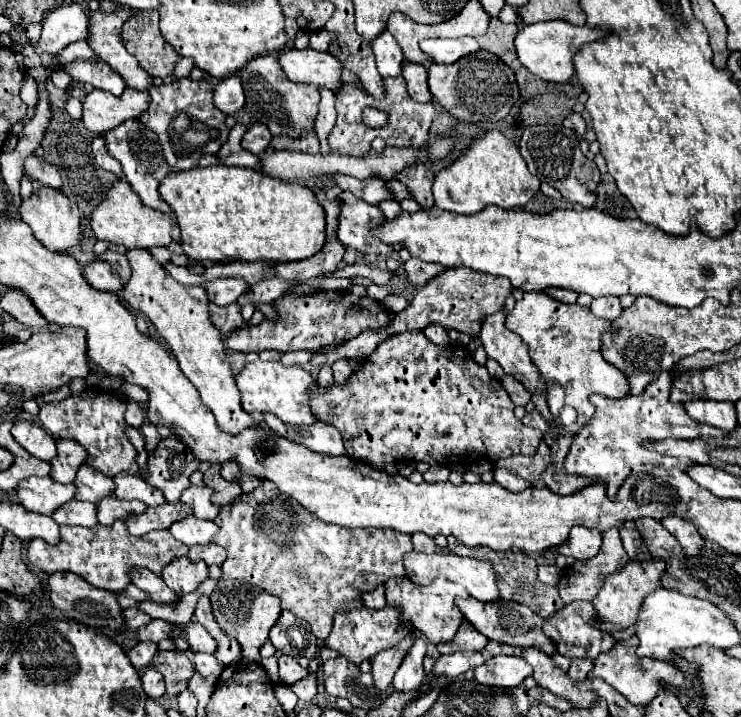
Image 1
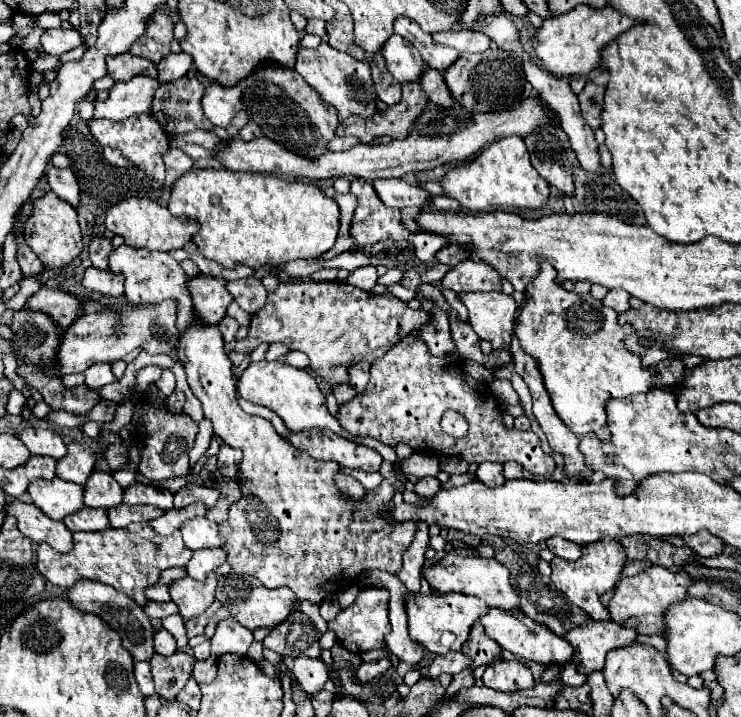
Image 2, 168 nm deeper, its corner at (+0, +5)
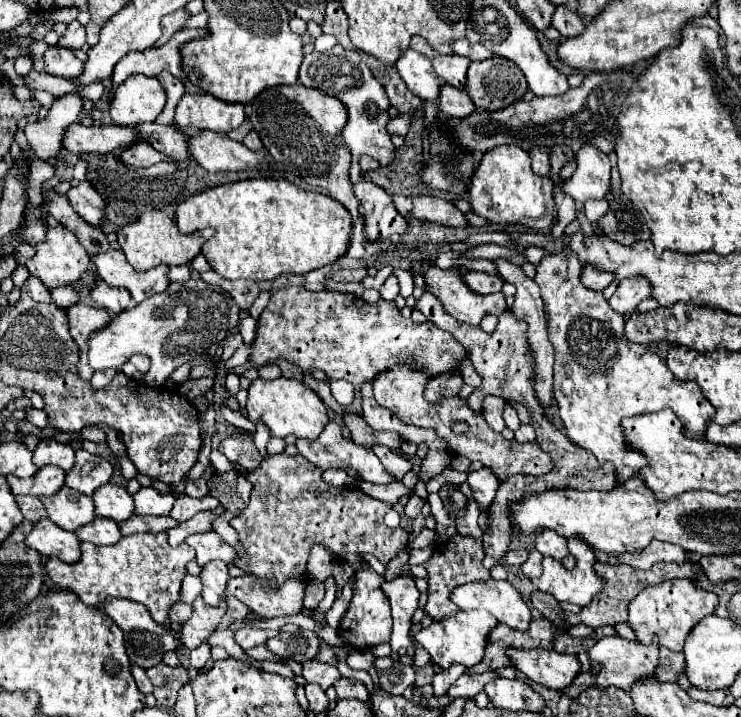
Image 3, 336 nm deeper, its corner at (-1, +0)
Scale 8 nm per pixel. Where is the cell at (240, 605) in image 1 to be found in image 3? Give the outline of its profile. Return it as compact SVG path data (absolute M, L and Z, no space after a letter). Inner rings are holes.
M251 575L229 579L227 593L237 597L259 617L289 617L297 615L303 607L305 581L291 579L283 587L269 589L265 581L257 581Z

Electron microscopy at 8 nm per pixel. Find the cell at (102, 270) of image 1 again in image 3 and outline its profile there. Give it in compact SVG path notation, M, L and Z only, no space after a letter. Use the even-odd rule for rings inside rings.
M97 279L93 283L93 287L89 289L89 299L95 307L109 309L113 315L117 315L117 313L121 313L129 307L135 307L133 297L129 295L129 291L125 291L123 287L109 287L101 279Z

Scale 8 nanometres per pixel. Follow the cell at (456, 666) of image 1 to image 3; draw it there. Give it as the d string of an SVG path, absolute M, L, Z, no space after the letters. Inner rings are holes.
M453 665L453 667L449 667L449 669L443 669L443 671L435 673L435 677L433 677L435 695L437 695L437 697L445 695L447 689L449 689L449 687L457 681L457 677L463 675L463 673L465 673L465 667L461 667L461 665Z

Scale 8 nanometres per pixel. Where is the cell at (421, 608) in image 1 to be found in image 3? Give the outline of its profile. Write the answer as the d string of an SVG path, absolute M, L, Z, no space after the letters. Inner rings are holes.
M457 611L441 621L433 621L429 627L423 627L415 639L421 647L425 647L431 655L431 661L437 663L441 669L447 669L453 663L461 663L465 667L477 665L483 659L485 639L491 627L497 625L497 619L487 611Z

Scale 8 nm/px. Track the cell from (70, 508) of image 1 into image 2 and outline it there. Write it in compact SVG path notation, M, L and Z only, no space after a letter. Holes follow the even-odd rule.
M80 510L80 514L72 514L68 518L64 518L64 524L72 530L72 532L100 532L110 528L108 522L108 510Z

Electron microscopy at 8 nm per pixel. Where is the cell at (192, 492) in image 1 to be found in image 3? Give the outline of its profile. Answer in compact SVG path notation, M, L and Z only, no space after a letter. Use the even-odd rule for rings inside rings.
M183 493L183 495L177 497L177 501L175 501L169 517L173 517L177 523L181 523L181 521L191 519L199 511L215 509L215 507L219 507L219 501L215 497L211 497L211 495L205 495L205 497L189 497L189 495Z

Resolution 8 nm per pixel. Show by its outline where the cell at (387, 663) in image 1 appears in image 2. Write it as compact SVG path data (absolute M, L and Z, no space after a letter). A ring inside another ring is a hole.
M382 658L382 660L378 660L378 662L370 662L370 664L362 662L360 668L356 670L356 678L358 678L358 682L366 684L366 682L370 682L372 678L376 678L378 674L386 672L388 668L390 668L390 660L386 660L386 658Z

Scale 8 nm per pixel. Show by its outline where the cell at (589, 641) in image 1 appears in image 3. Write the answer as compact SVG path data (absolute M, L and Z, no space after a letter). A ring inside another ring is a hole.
M611 635L605 639L599 639L589 651L587 651L589 659L591 659L591 667L599 667L599 673L595 673L595 687L619 687L623 691L629 691L629 687L633 685L635 679L645 677L645 675L655 675L653 669L657 665L659 659L659 647L657 643L639 643L639 641L629 641L623 639L619 635Z

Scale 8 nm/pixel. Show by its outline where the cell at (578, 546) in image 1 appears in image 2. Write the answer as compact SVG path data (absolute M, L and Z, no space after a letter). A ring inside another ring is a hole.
M560 536L548 538L546 546L548 546L550 552L554 552L554 556L560 556L564 560L578 560L580 558L580 546L576 546L574 542L568 542Z

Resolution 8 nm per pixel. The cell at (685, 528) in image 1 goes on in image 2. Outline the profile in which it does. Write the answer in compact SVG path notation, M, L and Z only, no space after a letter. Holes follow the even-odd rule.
M708 532L694 534L694 536L684 536L684 542L686 542L688 548L692 548L702 558L718 556L724 550L724 542L720 542L720 538L712 538L712 534L708 534Z

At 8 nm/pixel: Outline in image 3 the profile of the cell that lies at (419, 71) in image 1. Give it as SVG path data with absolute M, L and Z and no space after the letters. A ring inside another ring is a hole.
M443 83L439 91L439 109L449 117L467 117L475 111L475 105L463 89L449 87L447 83Z

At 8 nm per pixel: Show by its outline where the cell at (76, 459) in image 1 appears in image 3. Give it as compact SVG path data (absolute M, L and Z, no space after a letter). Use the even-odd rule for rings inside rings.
M85 449L75 451L75 465L65 477L65 485L83 493L93 495L93 491L105 485L113 475L113 467L107 459L93 455Z

